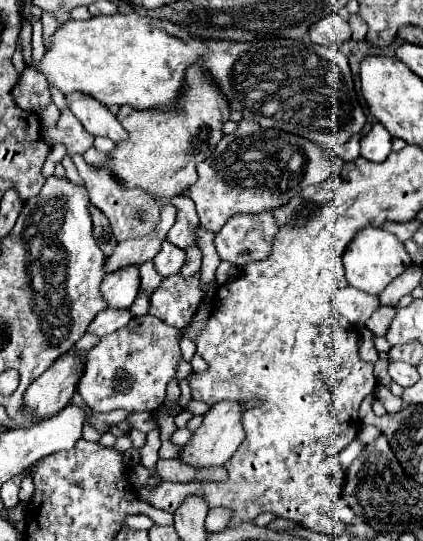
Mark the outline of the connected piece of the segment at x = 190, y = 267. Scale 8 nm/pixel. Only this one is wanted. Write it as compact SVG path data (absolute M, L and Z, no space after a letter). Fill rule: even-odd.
M189 246L185 252L187 252L187 260L181 268L181 274L187 278L187 276L193 276L193 274L199 272L199 268L201 268L201 250L197 246Z

